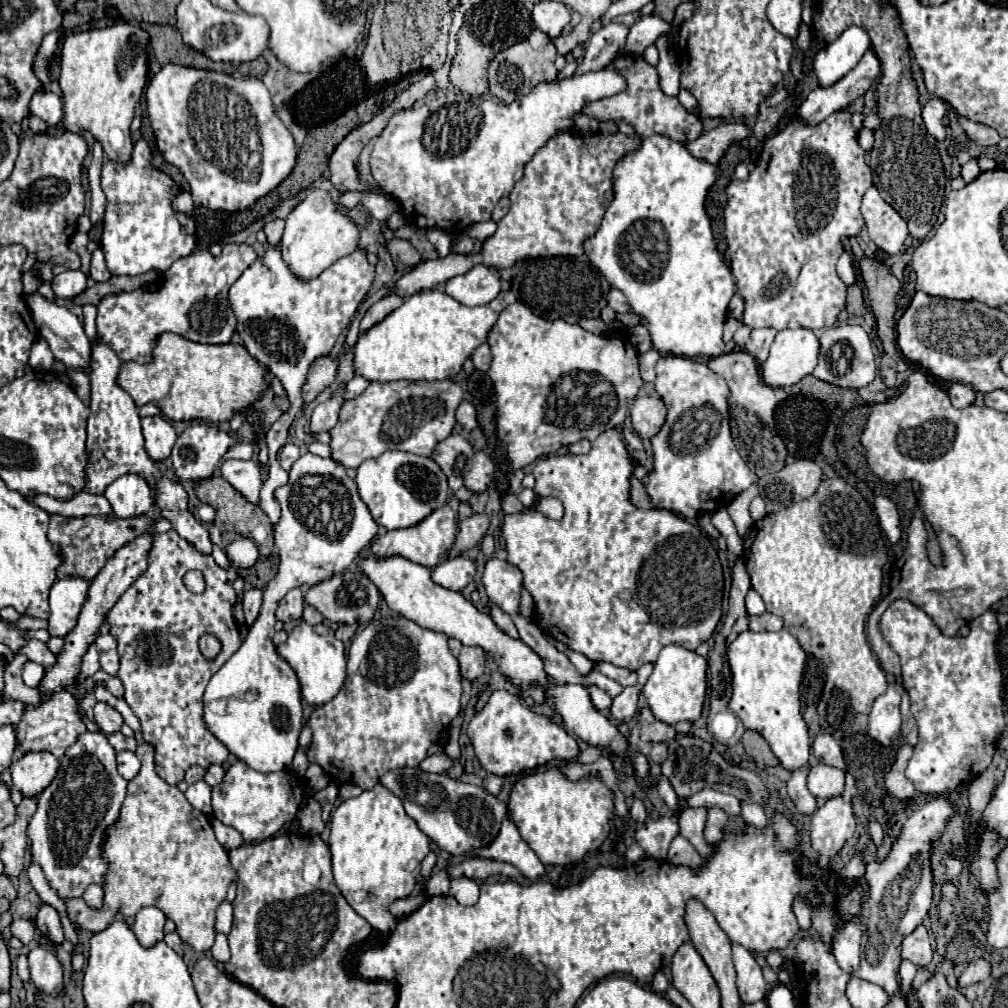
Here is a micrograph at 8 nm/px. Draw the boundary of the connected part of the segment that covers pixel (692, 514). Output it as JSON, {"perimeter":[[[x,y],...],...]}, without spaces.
{"perimeter":[[[660,357],[656,365],[656,391],[668,407],[668,417],[660,433],[652,439],[654,467],[642,479],[650,503],[658,509],[674,511],[686,519],[696,519],[704,513],[714,513],[728,507],[736,495],[746,491],[758,477],[748,469],[746,461],[736,451],[728,425],[728,385],[720,375],[708,369],[706,363],[686,357]]]}

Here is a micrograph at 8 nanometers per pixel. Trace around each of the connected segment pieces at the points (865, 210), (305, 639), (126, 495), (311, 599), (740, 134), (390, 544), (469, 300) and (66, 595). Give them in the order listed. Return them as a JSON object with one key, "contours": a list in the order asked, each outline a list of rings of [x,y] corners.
{"contours":[[[[870,187],[862,197],[862,215],[866,221],[866,231],[870,239],[878,245],[878,249],[888,255],[896,255],[902,251],[904,241],[908,237],[906,221],[900,213],[888,205],[876,187]]],[[[300,623],[294,627],[294,631],[288,635],[288,639],[278,645],[278,655],[288,661],[288,665],[294,669],[298,681],[300,681],[300,693],[302,699],[314,707],[320,707],[328,703],[338,689],[344,685],[346,679],[346,649],[344,643],[334,637],[334,629],[326,623],[320,625],[308,625]]],[[[126,473],[114,479],[106,487],[104,497],[110,501],[114,515],[122,519],[144,515],[150,509],[150,485],[136,473]]],[[[344,571],[342,575],[334,575],[332,579],[318,583],[304,593],[304,603],[318,609],[330,623],[368,623],[376,613],[378,601],[380,593],[376,585],[358,571]]],[[[722,123],[716,129],[702,133],[700,139],[688,141],[688,149],[692,155],[700,155],[700,159],[718,163],[732,143],[746,139],[750,133],[752,129],[746,123]]],[[[444,505],[414,527],[386,531],[384,535],[376,537],[372,541],[372,555],[376,559],[386,559],[386,557],[400,555],[400,557],[410,559],[412,563],[426,565],[426,567],[434,569],[438,563],[442,563],[448,557],[448,553],[454,545],[454,539],[456,539],[456,515],[452,513],[452,509],[448,505]]],[[[472,267],[472,271],[466,271],[462,275],[456,275],[452,279],[446,281],[446,293],[450,297],[454,297],[456,301],[464,303],[464,305],[484,305],[484,303],[490,303],[498,293],[500,293],[500,277],[488,269],[488,267]]],[[[64,577],[58,579],[50,589],[50,619],[48,631],[52,637],[66,637],[78,621],[80,609],[88,597],[92,579]]]]}

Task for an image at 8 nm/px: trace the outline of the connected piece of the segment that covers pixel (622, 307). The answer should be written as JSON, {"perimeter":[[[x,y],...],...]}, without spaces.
{"perimeter":[[[610,289],[610,291],[608,291],[608,305],[610,305],[616,313],[628,313],[628,311],[630,311],[624,293],[618,291],[618,289]]]}

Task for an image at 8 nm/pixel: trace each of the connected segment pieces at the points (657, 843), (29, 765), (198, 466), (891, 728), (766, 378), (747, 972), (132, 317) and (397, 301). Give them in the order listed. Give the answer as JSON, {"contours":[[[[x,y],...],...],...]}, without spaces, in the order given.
{"contours":[[[[678,815],[660,817],[660,819],[646,819],[638,831],[636,841],[642,847],[644,855],[650,859],[666,859],[670,841],[678,835]]],[[[48,751],[28,753],[10,767],[14,787],[24,797],[36,797],[52,783],[58,771],[58,759]]],[[[200,423],[184,429],[172,449],[172,463],[178,481],[184,483],[210,477],[234,443],[236,439],[216,425]]],[[[892,683],[888,691],[874,701],[868,719],[868,733],[882,745],[890,745],[892,739],[900,735],[900,697],[902,685]]],[[[812,329],[778,331],[768,359],[760,365],[762,381],[768,387],[788,387],[810,375],[818,359],[818,337]]],[[[732,945],[732,959],[736,965],[736,989],[740,993],[742,1003],[762,1001],[768,989],[760,965],[754,961],[752,953],[742,945]]],[[[224,245],[220,257],[212,257],[208,251],[194,251],[174,261],[160,285],[148,285],[102,299],[98,305],[96,331],[124,363],[150,363],[152,349],[166,331],[198,343],[230,343],[236,331],[236,317],[228,303],[228,289],[254,261],[256,253],[250,245]]],[[[386,295],[386,297],[382,297],[380,301],[376,301],[368,311],[366,311],[366,315],[364,315],[364,319],[360,321],[360,333],[364,333],[366,329],[370,329],[370,327],[374,327],[376,323],[380,323],[386,315],[390,315],[394,309],[398,309],[400,305],[402,305],[402,297],[398,297],[398,295]]]]}

